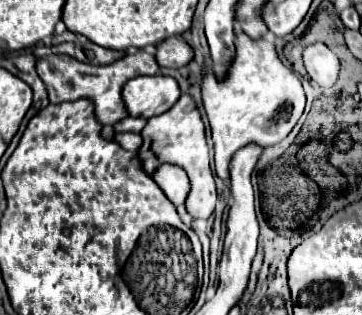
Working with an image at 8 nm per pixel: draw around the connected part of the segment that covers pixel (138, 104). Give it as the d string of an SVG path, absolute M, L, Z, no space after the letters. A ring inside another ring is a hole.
M137 76L123 86L123 102L129 116L153 118L167 112L181 96L169 76Z

